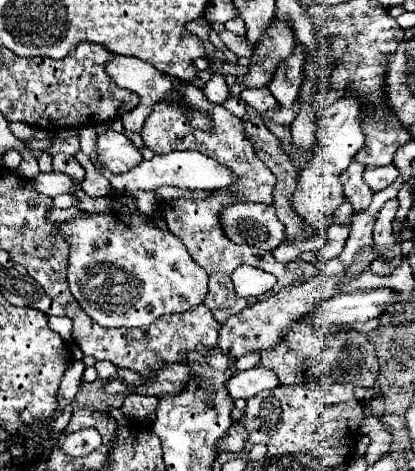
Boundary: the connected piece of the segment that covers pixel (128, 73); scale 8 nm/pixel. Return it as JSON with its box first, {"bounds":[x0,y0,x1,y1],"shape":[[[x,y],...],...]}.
{"bounds":[106,56,176,132],"shape":[[[116,56],[114,60],[110,60],[110,62],[106,64],[106,74],[108,74],[118,86],[124,86],[124,88],[128,88],[128,90],[132,90],[132,92],[136,92],[136,94],[140,96],[140,104],[138,104],[134,110],[126,112],[126,116],[122,116],[124,128],[130,130],[130,132],[140,132],[140,128],[144,126],[144,122],[146,122],[146,118],[150,116],[152,106],[154,106],[156,102],[176,102],[176,100],[174,100],[174,98],[176,98],[176,84],[172,82],[170,76],[158,72],[150,62],[142,62],[142,60],[132,58],[132,56]]]}

